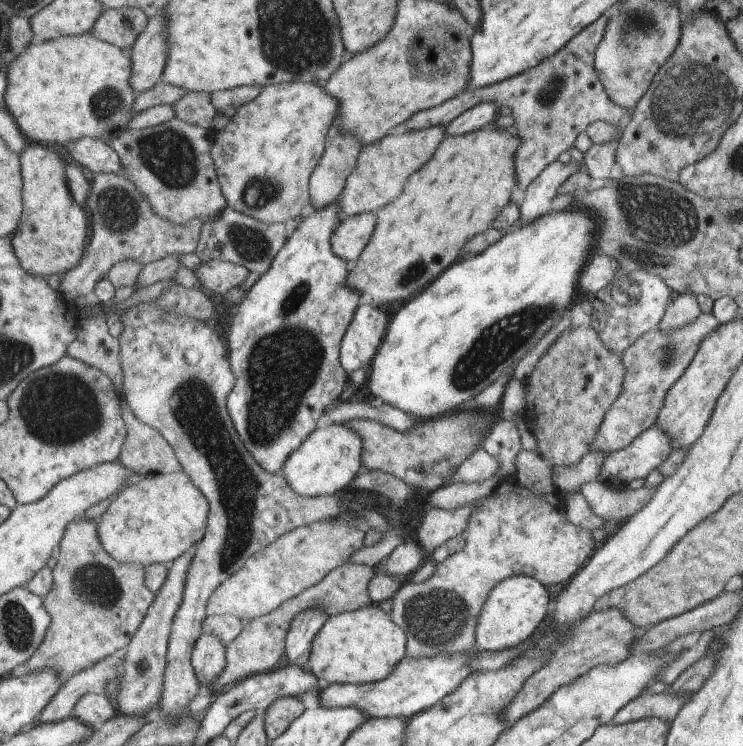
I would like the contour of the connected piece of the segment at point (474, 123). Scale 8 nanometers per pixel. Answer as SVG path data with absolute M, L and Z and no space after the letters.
M479 104L479 108L465 112L463 116L459 116L455 122L447 126L445 140L449 136L469 136L469 134L477 134L489 128L499 118L497 110L499 110L497 104Z

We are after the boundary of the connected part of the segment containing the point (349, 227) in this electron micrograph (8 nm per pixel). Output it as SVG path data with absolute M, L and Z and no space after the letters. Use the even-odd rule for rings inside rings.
M365 214L365 216L355 216L355 218L343 216L339 228L335 230L331 238L333 252L339 258L347 260L351 266L357 264L375 236L377 218L379 218L377 214Z

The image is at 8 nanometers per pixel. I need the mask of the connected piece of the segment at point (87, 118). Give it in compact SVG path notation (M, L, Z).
M97 34L57 38L43 44L31 44L21 56L17 56L7 66L7 90L5 104L13 118L19 122L21 130L27 134L29 142L49 144L59 142L63 146L73 144L83 138L107 140L119 136L129 128L133 114L133 104L137 100L137 90L131 86L133 56L125 54L119 46L99 40Z

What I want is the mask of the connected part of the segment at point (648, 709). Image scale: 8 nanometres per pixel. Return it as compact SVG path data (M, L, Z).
M643 692L641 696L631 700L611 718L611 726L629 724L629 722L637 722L643 718L661 718L665 722L671 722L687 700L689 700L689 696L669 696L667 692L663 692L663 694L645 694Z

